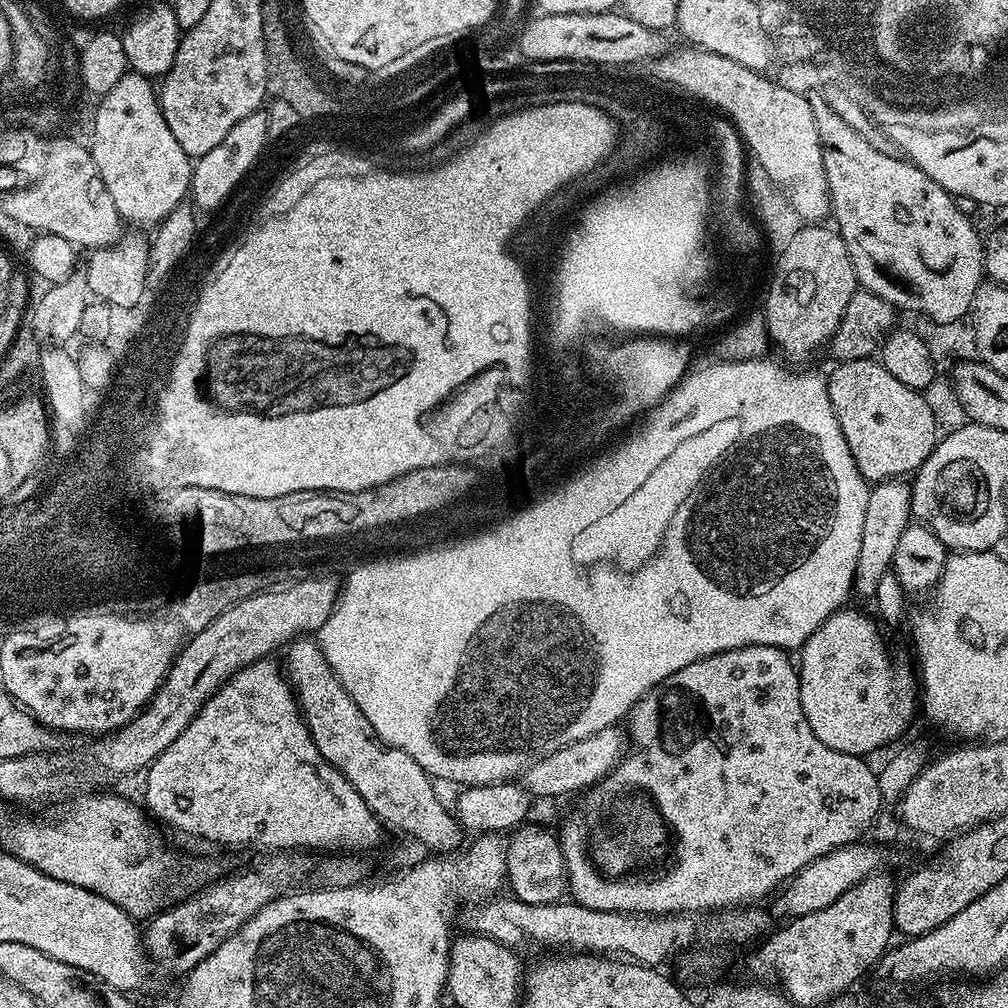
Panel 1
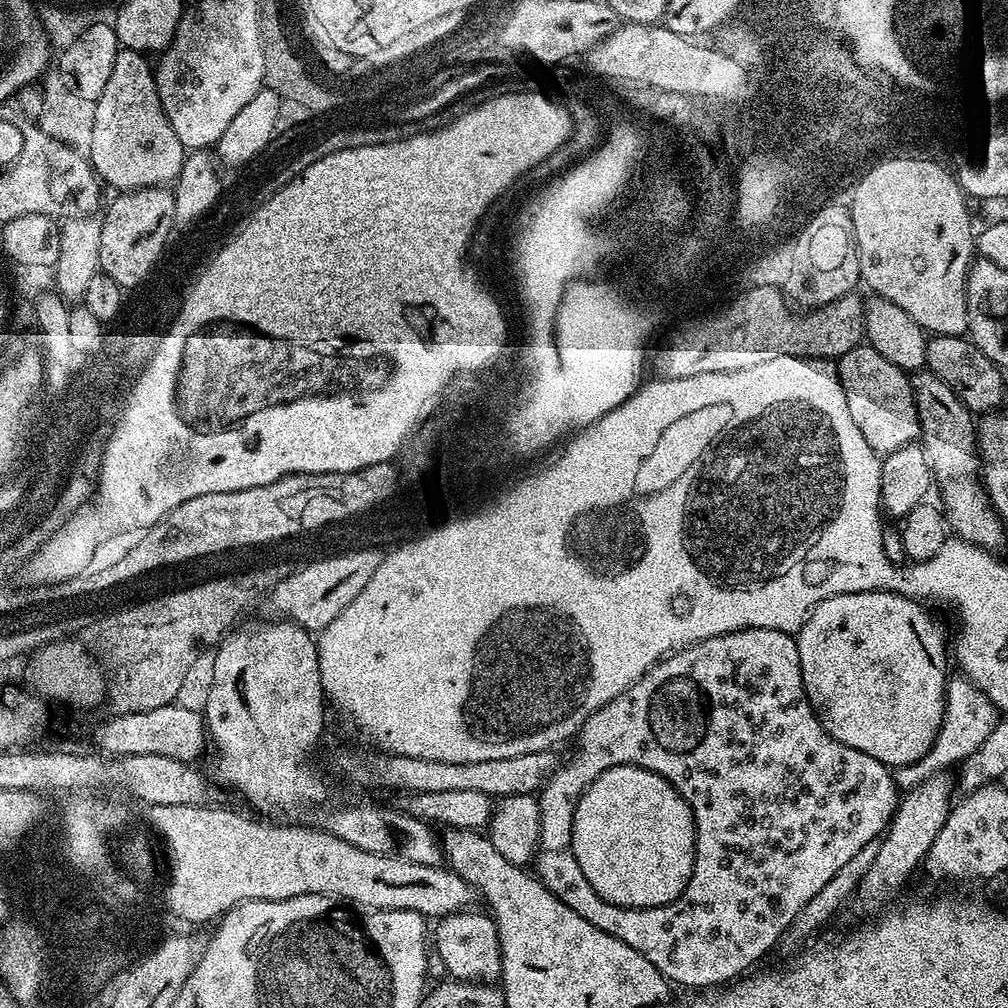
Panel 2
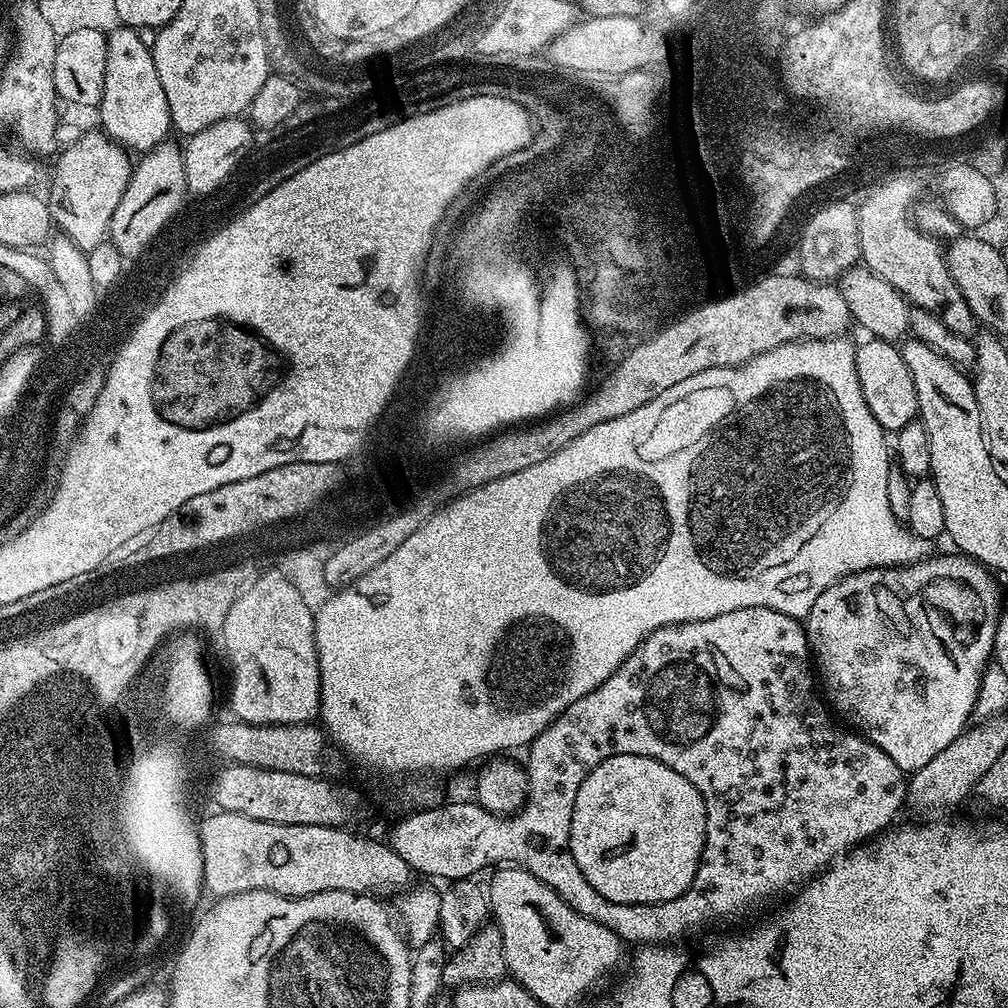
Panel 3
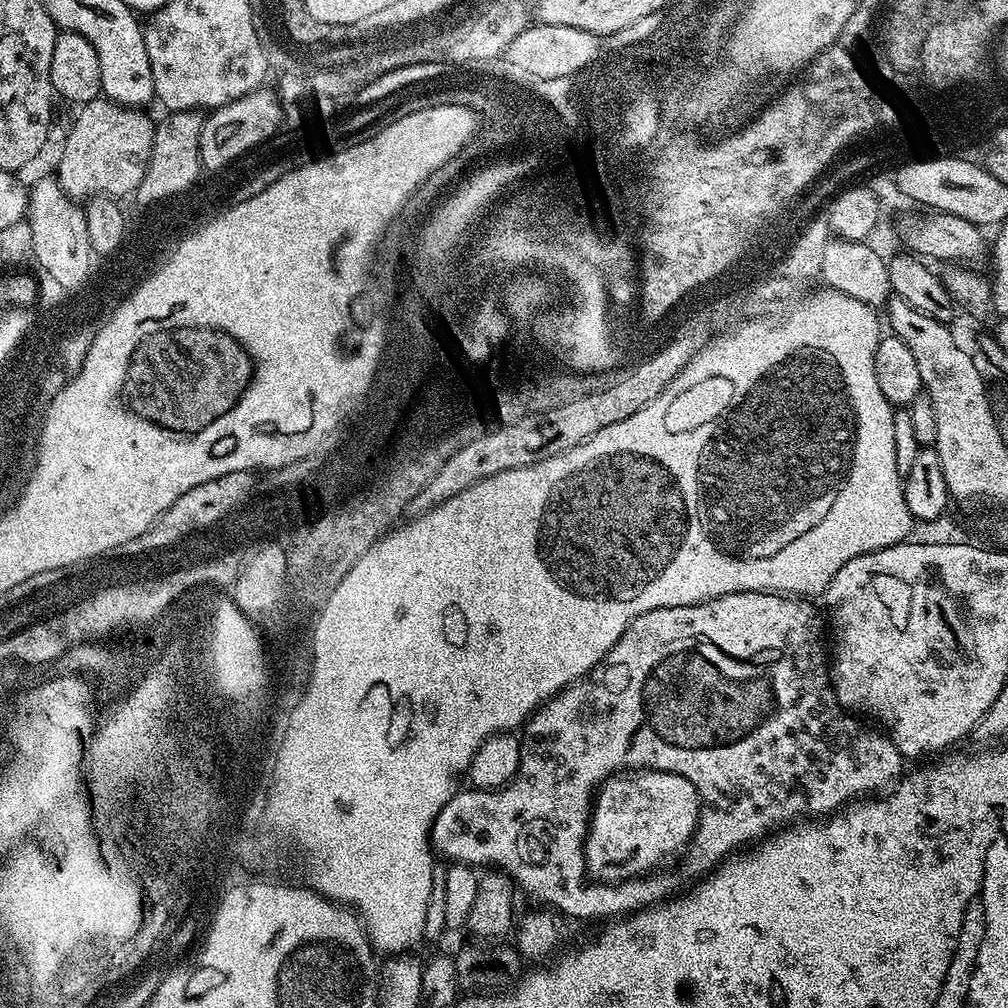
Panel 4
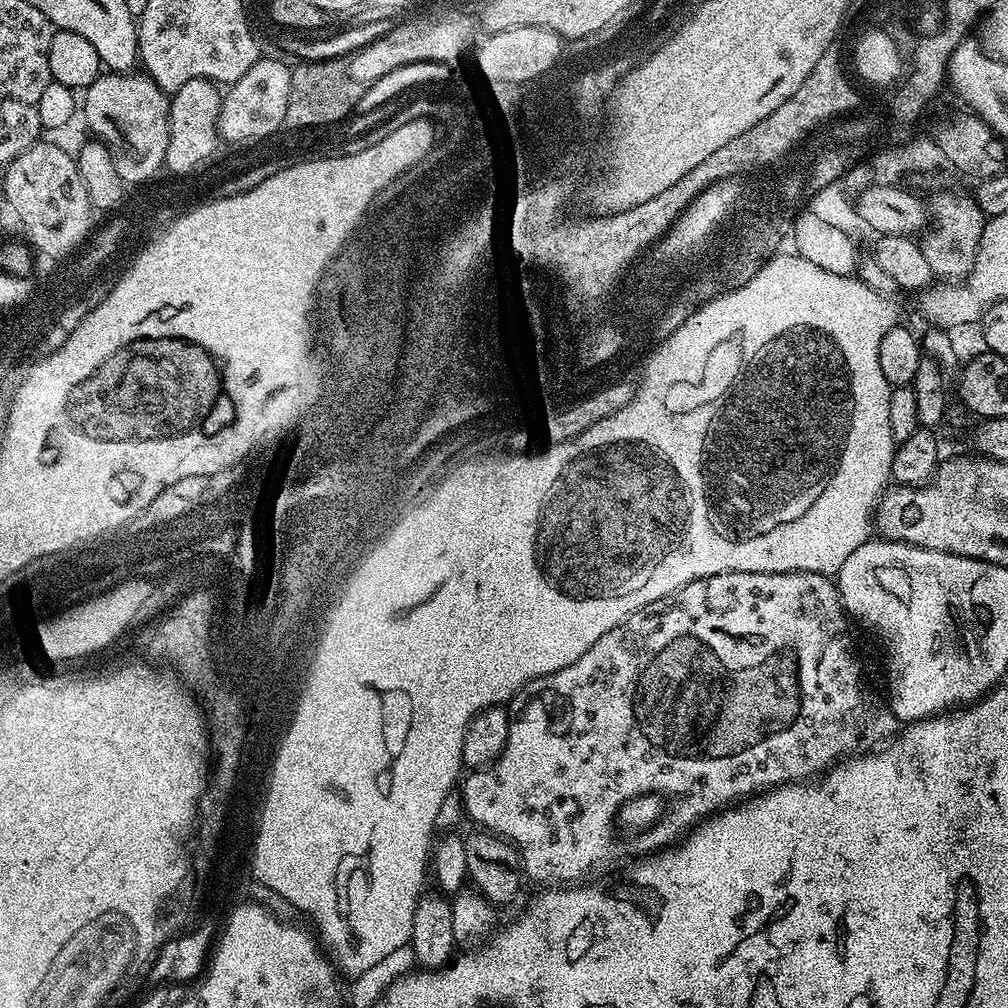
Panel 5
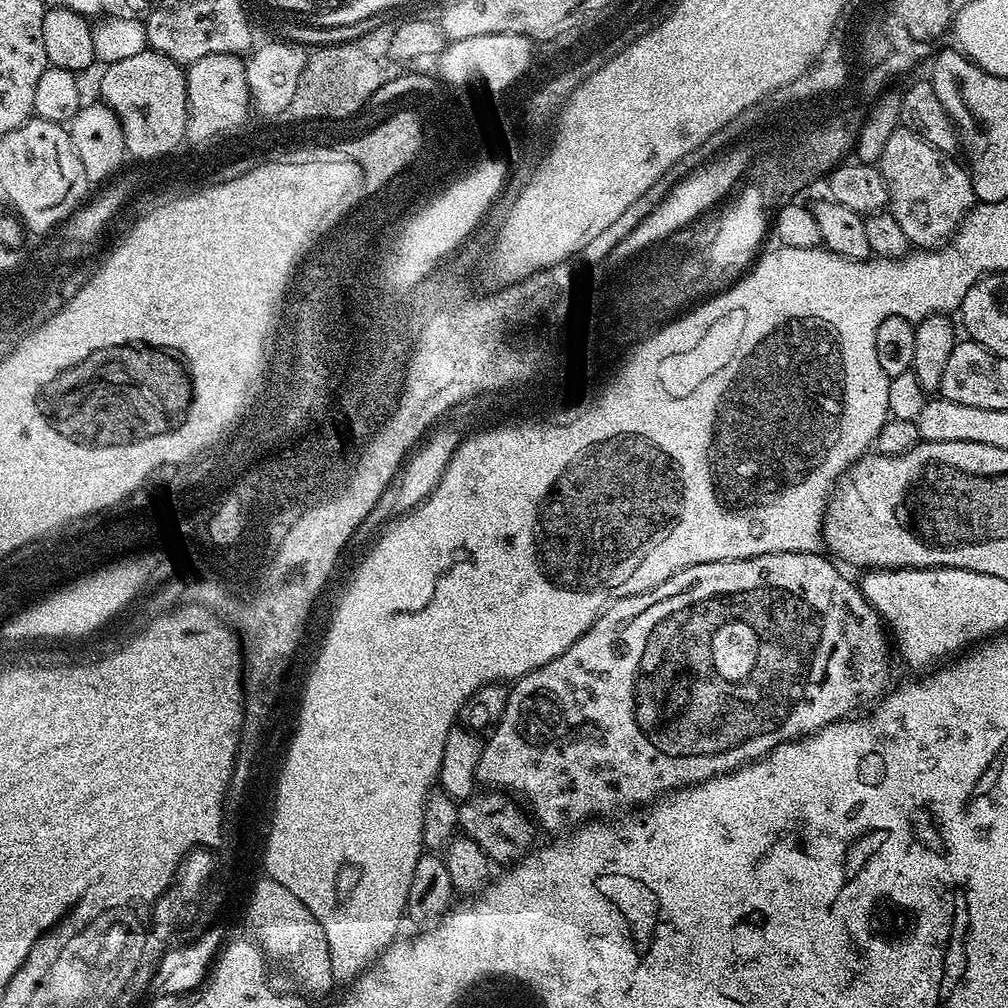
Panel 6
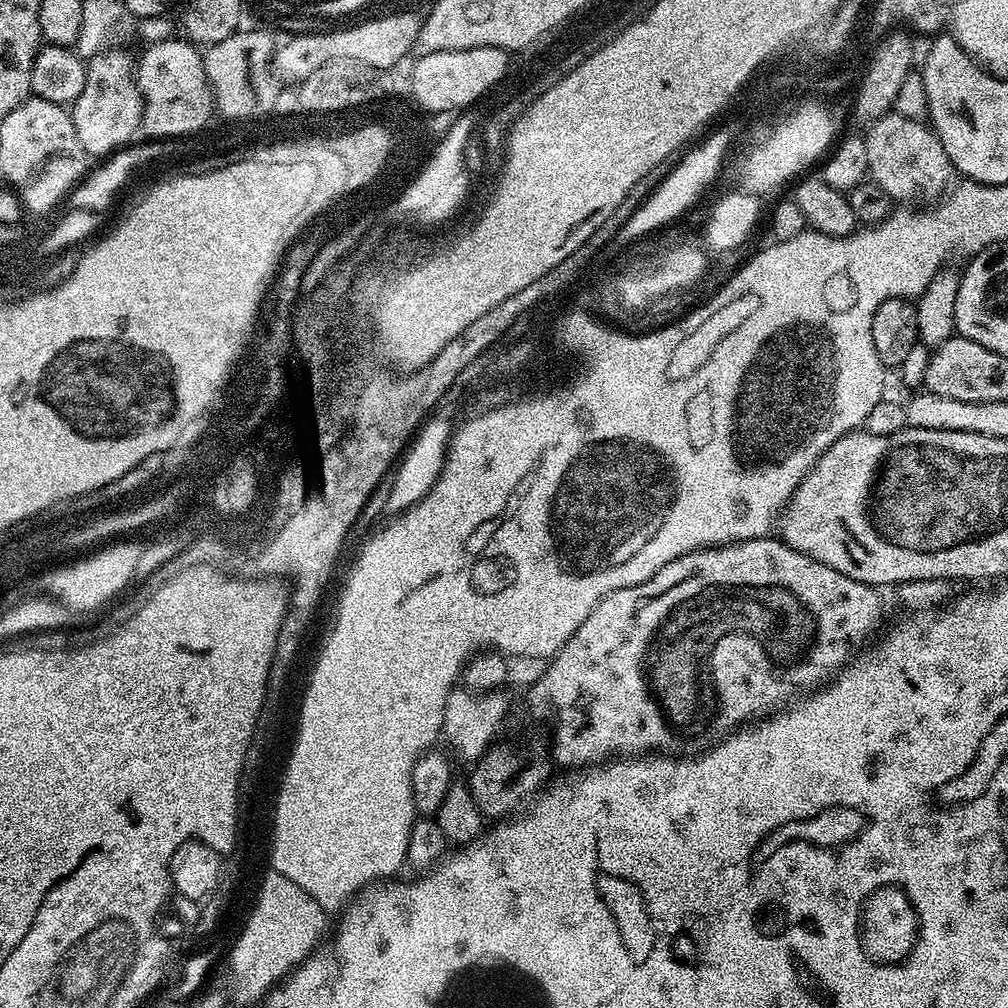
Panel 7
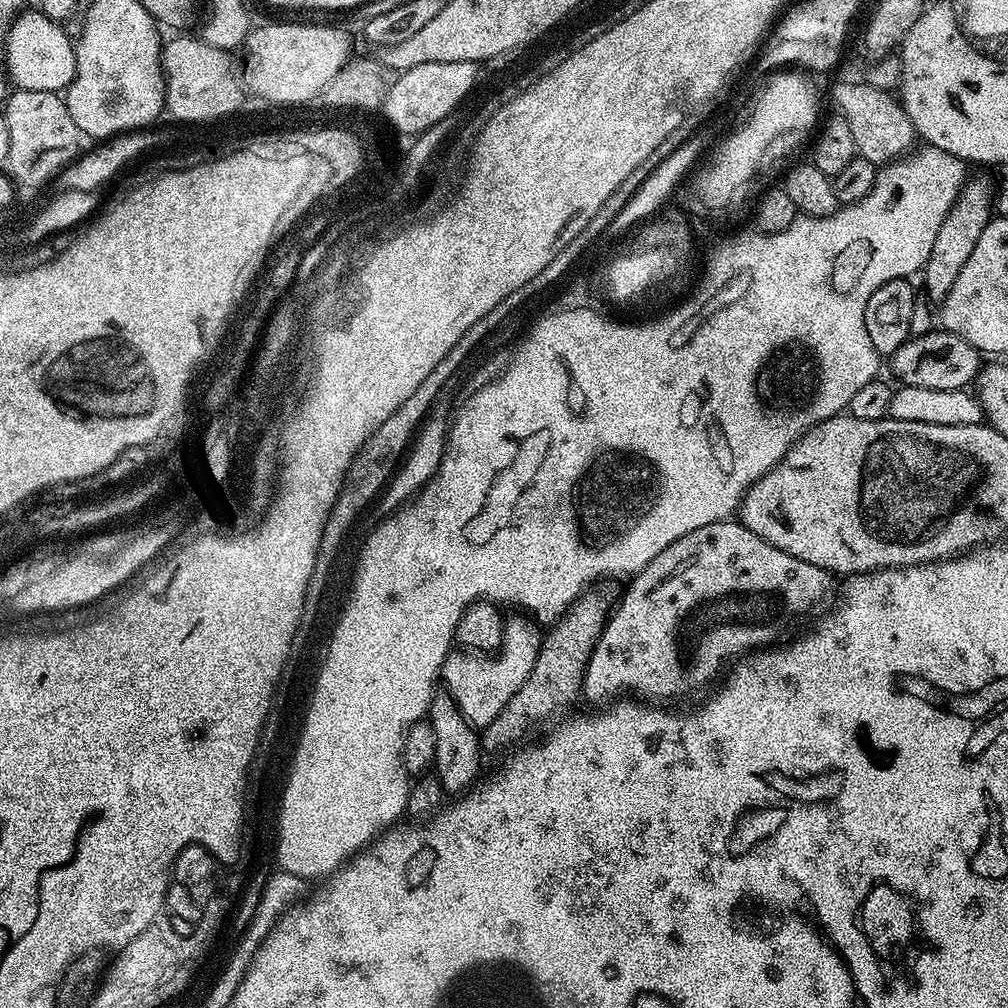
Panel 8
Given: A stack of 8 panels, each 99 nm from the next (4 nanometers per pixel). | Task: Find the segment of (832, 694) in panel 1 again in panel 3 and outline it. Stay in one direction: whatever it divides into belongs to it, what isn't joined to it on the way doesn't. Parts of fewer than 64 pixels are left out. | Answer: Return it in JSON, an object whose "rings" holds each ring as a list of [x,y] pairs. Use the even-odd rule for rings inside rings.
{"rings":[[[932,554],[918,561],[917,564],[871,568],[865,572],[856,572],[853,576],[842,578],[834,586],[830,586],[826,590],[822,590],[822,594],[818,594],[818,599],[814,602],[814,606],[810,606],[808,615],[803,621],[804,632],[808,636],[808,650],[814,661],[815,671],[818,673],[819,683],[826,693],[827,703],[834,709],[837,717],[845,716],[853,724],[849,725],[857,733],[862,734],[864,739],[869,740],[874,746],[886,750],[886,754],[890,754],[890,758],[894,758],[896,765],[905,774],[922,770],[922,766],[926,766],[926,762],[930,762],[930,758],[936,757],[941,750],[946,750],[946,746],[950,746],[950,742],[954,742],[954,738],[958,738],[961,732],[969,727],[974,716],[980,677],[994,656],[996,621],[998,609],[1002,604],[1000,588],[996,585],[995,580],[997,577],[978,561],[969,559],[963,554],[955,555],[935,556]]]}

